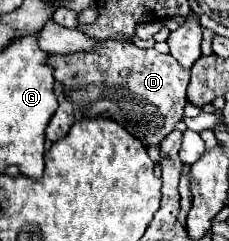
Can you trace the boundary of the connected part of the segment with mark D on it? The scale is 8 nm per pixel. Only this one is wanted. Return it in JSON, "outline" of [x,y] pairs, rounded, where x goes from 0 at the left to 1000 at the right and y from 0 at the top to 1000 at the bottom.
{"outline":[[[445,170],[437,203],[402,220],[227,228],[218,261],[245,328],[236,386],[262,427],[201,552],[227,593],[279,577],[341,494],[463,477],[541,510],[585,568],[655,610],[699,602],[803,485],[830,295],[795,286],[751,228],[707,228],[681,203],[603,203],[568,170]]]}

